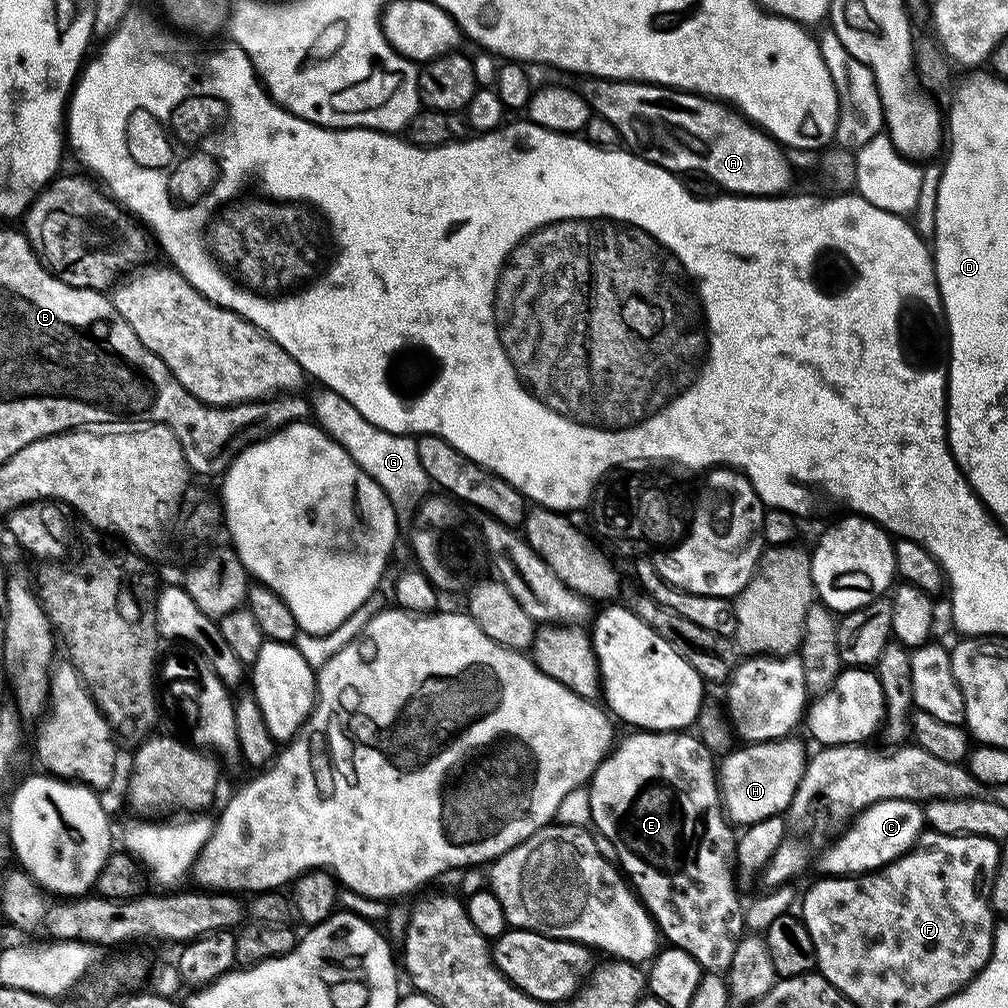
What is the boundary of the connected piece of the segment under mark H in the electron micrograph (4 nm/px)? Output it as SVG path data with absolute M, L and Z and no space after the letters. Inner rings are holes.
M796 736L745 743L723 755L717 781L726 817L733 825L748 827L762 818L783 815L792 805L807 761L808 750Z

